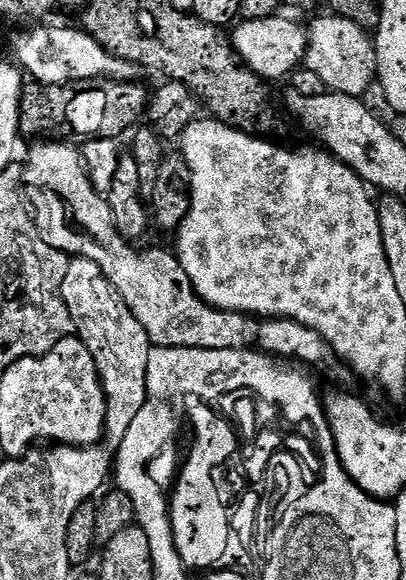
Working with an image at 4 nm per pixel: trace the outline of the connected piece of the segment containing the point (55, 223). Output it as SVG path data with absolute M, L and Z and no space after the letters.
M40 143L22 168L26 199L42 241L55 245L69 257L94 261L106 273L110 285L118 289L130 313L138 317L138 325L146 329L153 347L235 351L257 347L281 360L301 359L329 371L336 379L343 377L345 364L314 329L293 319L259 319L211 307L194 289L186 269L171 250L139 251L139 246L124 239L114 225L107 198L93 189L84 156L77 148L75 151L68 143Z

